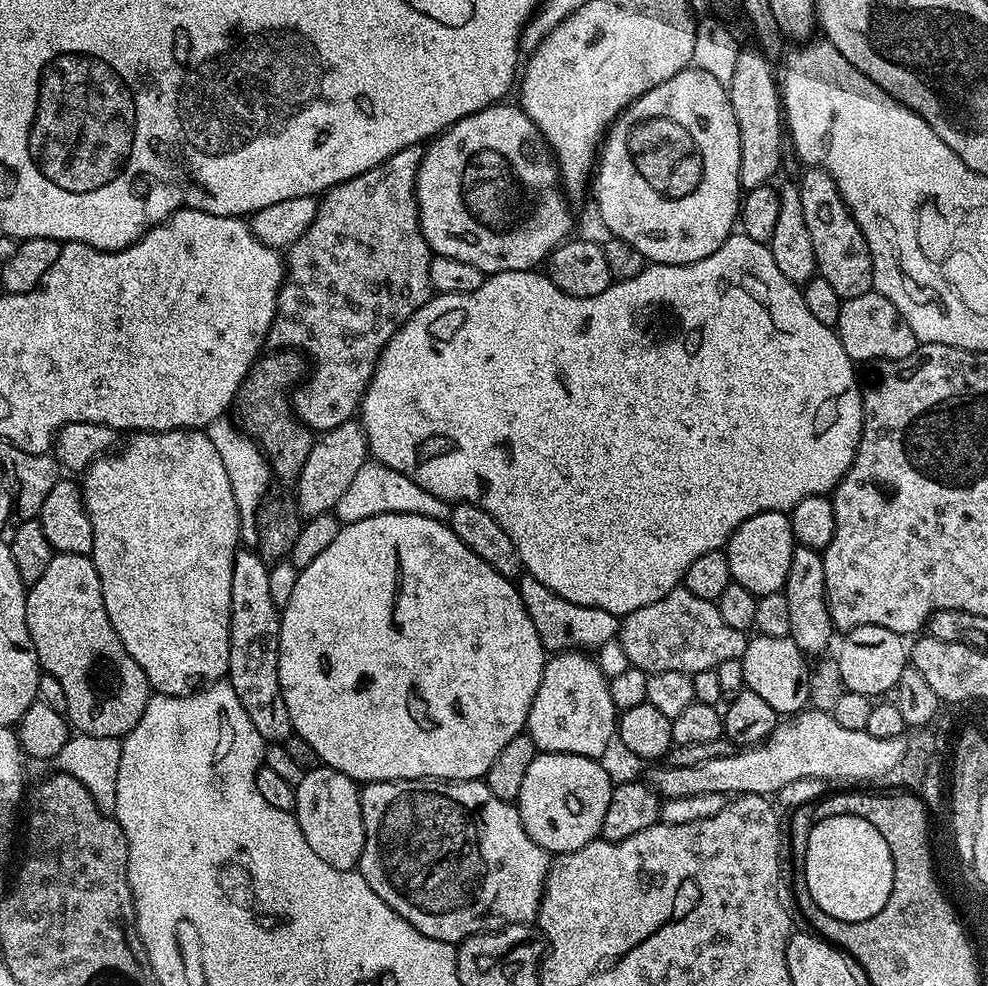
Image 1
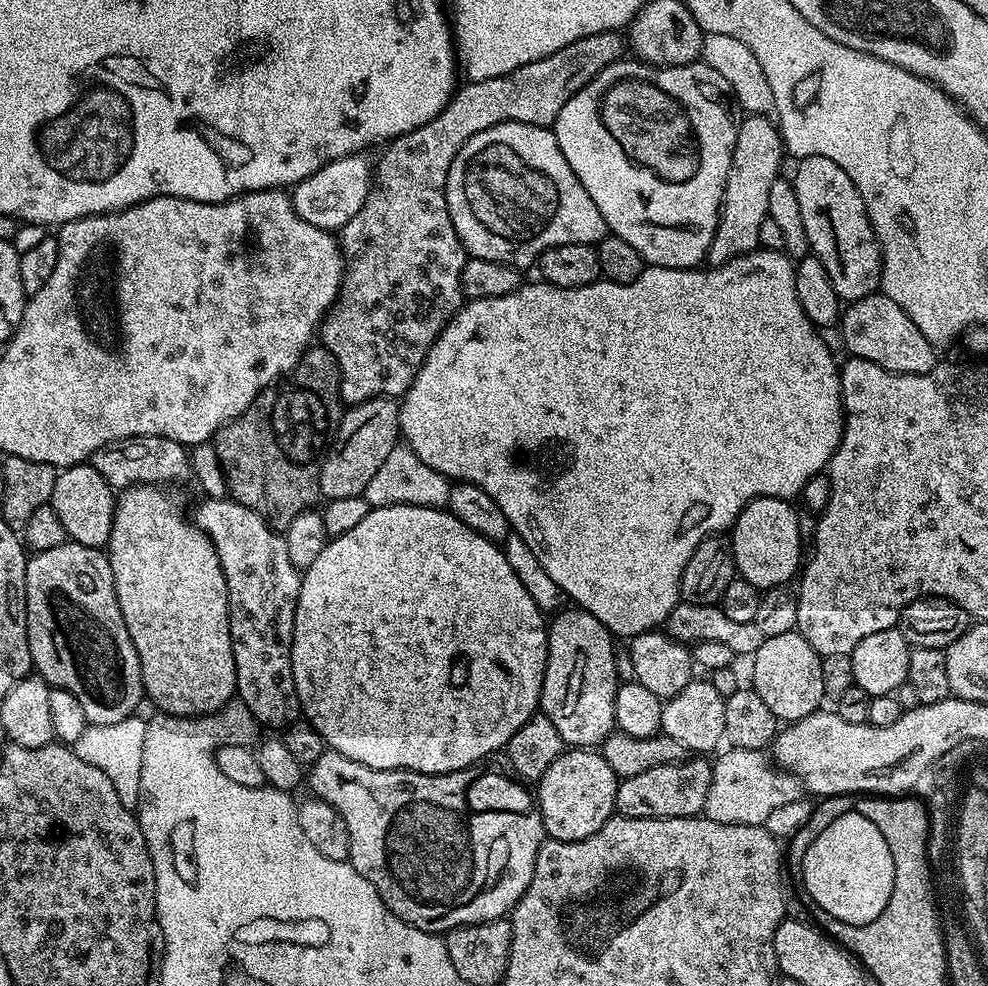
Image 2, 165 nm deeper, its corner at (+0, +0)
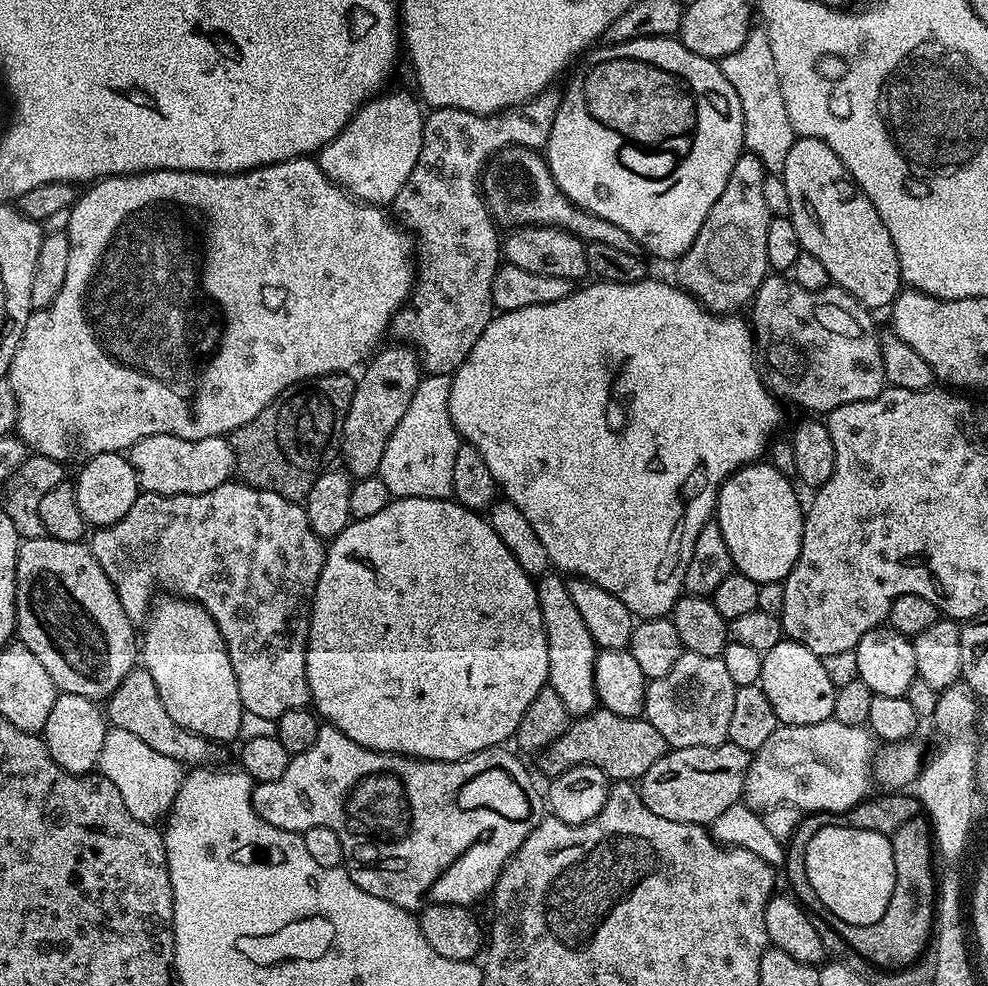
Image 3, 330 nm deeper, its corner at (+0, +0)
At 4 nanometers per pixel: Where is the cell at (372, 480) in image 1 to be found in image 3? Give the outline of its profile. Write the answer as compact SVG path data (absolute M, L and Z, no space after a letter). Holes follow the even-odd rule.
M425 375L420 381L410 407L402 414L402 422L394 426L378 473L380 480L392 491L393 497L430 498L446 500L452 496L454 478L454 454L458 454L460 433L450 418L450 390L452 382L448 376Z

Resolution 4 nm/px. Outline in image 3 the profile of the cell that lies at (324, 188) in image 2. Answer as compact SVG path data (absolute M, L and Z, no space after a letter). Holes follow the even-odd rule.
M392 92L389 96L377 94L363 104L330 143L318 153L320 169L333 184L339 184L365 204L388 206L406 186L410 170L422 154L425 109L415 95L408 92Z

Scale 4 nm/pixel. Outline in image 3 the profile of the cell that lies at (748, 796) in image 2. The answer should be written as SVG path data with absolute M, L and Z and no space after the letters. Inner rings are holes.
M823 720L822 722L818 722L817 724L786 724L783 726L778 726L774 730L774 734L770 734L770 738L766 738L766 742L764 743L758 751L751 757L750 763L748 765L748 773L746 774L746 782L744 783L744 795L742 797L743 803L747 804L749 808L753 810L767 810L773 808L774 806L778 806L779 804L789 804L790 806L794 806L795 808L799 808L801 813L804 814L829 814L828 812L844 812L844 814L851 813L852 807L855 804L860 804L863 800L869 799L870 791L868 792L868 787L871 786L872 780L874 784L874 755L872 756L872 744L874 745L874 737L871 732L868 731L867 727L862 728L851 728L850 726L842 726L842 722L838 722L837 720Z

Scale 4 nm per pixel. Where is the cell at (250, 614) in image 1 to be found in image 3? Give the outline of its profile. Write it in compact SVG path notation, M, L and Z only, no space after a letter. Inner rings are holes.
M229 482L210 490L206 494L159 496L153 492L144 492L134 502L134 506L130 506L130 510L126 510L123 518L105 528L95 529L91 536L90 547L94 558L98 558L98 566L102 566L102 570L106 570L106 578L110 578L110 582L118 594L118 602L122 602L122 610L126 610L126 618L130 618L133 625L140 626L147 621L154 597L157 595L156 587L159 584L172 583L176 587L173 589L179 595L189 600L195 600L208 611L210 618L214 618L214 622L224 639L224 645L230 658L230 666L234 666L234 678L238 682L238 694L242 698L242 706L249 717L257 716L260 720L275 722L282 714L286 714L286 710L309 707L312 695L306 678L308 623L312 617L311 599L316 592L318 578L322 574L326 544L310 526L310 518L303 503L287 500L282 498L282 494L274 494L270 490L251 488L249 484L243 482Z

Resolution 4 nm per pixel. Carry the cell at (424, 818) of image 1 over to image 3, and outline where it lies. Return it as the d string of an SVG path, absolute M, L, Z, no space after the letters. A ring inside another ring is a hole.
M321 723L318 738L314 738L314 746L310 746L310 750L302 750L302 754L291 757L282 778L253 787L252 805L262 819L270 822L270 826L278 826L278 830L303 834L314 826L330 826L330 830L338 834L338 842L342 842L348 876L366 894L386 898L386 902L394 902L394 906L405 908L407 912L413 914L419 913L430 904L472 906L475 900L480 900L483 896L485 899L496 887L496 879L499 878L505 864L512 859L512 855L522 846L522 842L526 842L528 835L539 826L546 815L546 800L541 789L540 792L536 789L527 766L519 760L521 757L515 751L507 752L506 749L504 746L487 748L461 760L418 760L411 756L398 756L395 752L375 752L366 746L358 746L354 738L346 738L346 734L342 734L342 730L338 730L333 724Z

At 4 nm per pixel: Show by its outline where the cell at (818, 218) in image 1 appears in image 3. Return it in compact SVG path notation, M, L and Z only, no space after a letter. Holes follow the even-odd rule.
M799 137L790 146L790 154L786 154L782 179L786 186L788 215L794 222L794 230L798 230L801 249L814 254L814 258L818 258L818 262L826 266L829 281L835 287L846 290L851 296L858 298L858 302L862 302L865 308L887 309L902 291L898 254L894 250L890 230L886 230L886 222L882 222L878 210L874 210L874 202L866 198L852 173L846 170L842 158L838 158L838 154L834 154L834 150L830 150L830 146L826 146L826 142L818 138Z

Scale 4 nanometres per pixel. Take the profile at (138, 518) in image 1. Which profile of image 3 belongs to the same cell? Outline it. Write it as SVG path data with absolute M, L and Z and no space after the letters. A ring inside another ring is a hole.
M179 594L171 595L161 595L153 603L143 625L142 666L154 678L162 706L178 726L208 740L229 742L239 734L246 713L224 639L203 606Z

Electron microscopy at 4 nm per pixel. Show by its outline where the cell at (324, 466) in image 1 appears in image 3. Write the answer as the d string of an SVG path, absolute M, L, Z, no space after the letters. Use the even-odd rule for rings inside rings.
M408 346L396 347L400 348L381 347L367 361L364 377L356 380L350 410L344 419L344 427L340 429L338 448L340 444L344 451L343 467L356 478L379 473L386 442L390 442L394 426L402 422L402 414L406 414L410 407L410 398L414 398L414 390L418 390L422 379L420 358L415 351Z

